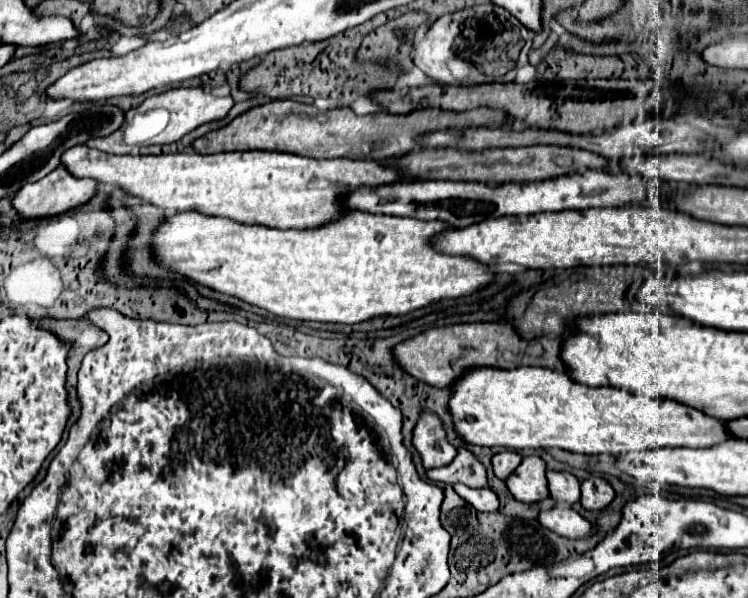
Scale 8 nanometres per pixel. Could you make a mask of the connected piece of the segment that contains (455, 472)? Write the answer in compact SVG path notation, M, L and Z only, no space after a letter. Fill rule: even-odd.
M459 448L457 456L455 456L455 460L451 464L427 470L427 476L433 482L443 482L443 484L463 482L463 484L467 484L471 488L487 486L485 466L467 448Z

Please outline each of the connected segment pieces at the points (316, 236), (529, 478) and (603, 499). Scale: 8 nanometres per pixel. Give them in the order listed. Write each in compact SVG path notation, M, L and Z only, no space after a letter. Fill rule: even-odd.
M185 212L185 214L177 214L173 218L167 218L167 222L163 226L159 226L159 230L153 234L153 254L155 258L169 266L171 270L179 272L185 278L191 278L199 284L205 284L213 290L219 290L223 294L229 296L237 296L253 306L259 306L275 316L281 318L291 318L291 320L313 320L313 322L333 322L333 324L359 324L377 316L403 316L409 314L413 310L425 308L429 304L441 302L441 300L449 300L449 298L463 298L463 296L471 296L483 288L487 288L489 284L493 284L495 280L495 270L491 266L481 264L475 258L463 258L463 256L449 256L449 254L441 254L439 250L433 248L433 238L445 230L451 230L451 224L445 222L427 222L427 220L417 220L417 218L399 218L399 216L383 216L383 214L365 214L365 212L351 212L349 216L341 216L337 220L337 224L325 224L319 228L309 228L309 230L277 230L277 228L269 228L269 226L261 226L261 224L241 224L237 220L229 220L223 216L207 216L201 212Z
M539 456L523 458L523 462L513 472L513 476L509 476L507 488L515 496L515 500L525 504L547 498L549 488L545 476L545 462Z
M593 476L581 482L581 504L587 510L601 510L613 500L615 492L605 478Z

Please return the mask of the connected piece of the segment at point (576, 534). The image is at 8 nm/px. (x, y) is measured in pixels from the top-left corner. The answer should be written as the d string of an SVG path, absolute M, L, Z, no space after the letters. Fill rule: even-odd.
M557 504L551 510L543 510L539 514L539 524L557 532L559 536L573 540L587 538L593 534L593 526L567 504Z

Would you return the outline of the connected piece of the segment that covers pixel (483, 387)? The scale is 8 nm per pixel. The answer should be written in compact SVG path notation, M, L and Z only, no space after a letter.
M521 366L513 370L499 368L473 368L451 388L453 396L449 410L455 422L455 430L465 442L477 446L503 446L511 450L523 448L561 448L579 454L625 454L631 450L655 450L655 448L709 448L729 440L725 422L707 416L691 406L683 406L675 400L647 400L633 392L611 388L611 386L583 386L573 382L567 372L549 368Z

